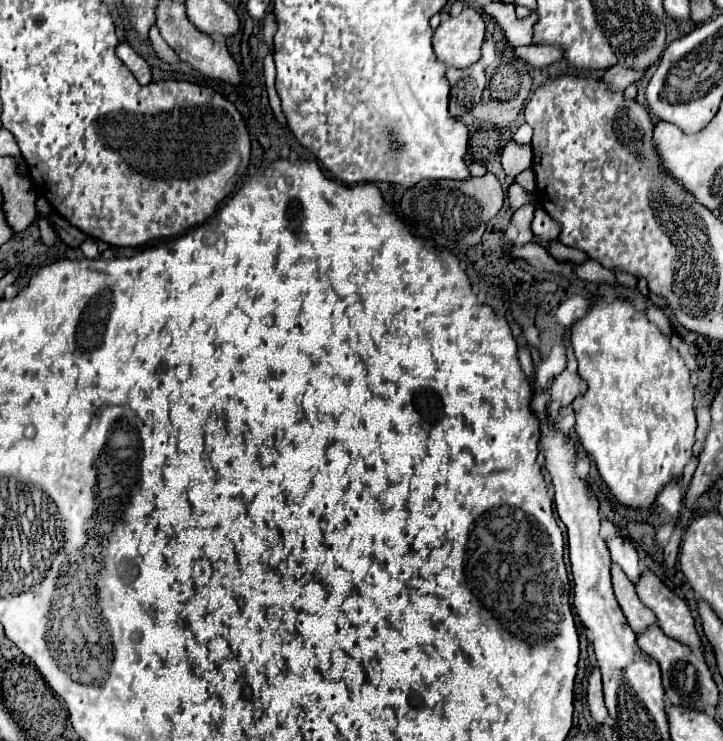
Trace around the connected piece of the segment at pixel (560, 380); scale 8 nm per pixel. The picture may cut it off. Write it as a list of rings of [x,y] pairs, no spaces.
[[[562,372],[560,376],[554,378],[554,382],[550,384],[550,394],[552,400],[560,402],[562,406],[572,404],[574,398],[578,398],[582,394],[582,378],[578,374],[570,374],[570,372]]]

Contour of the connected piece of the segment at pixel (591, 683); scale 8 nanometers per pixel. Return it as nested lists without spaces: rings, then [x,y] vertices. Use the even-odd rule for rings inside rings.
[[[596,668],[590,678],[588,678],[588,708],[592,718],[598,724],[604,724],[608,718],[606,706],[604,706],[604,696],[602,696],[602,678],[600,678],[600,670]]]

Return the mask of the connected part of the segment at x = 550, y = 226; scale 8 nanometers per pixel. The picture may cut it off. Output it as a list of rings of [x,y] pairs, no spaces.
[[[538,208],[536,214],[534,214],[534,220],[532,220],[532,232],[540,238],[540,242],[548,242],[548,240],[556,240],[560,230],[558,230],[558,224],[546,214],[546,210]]]

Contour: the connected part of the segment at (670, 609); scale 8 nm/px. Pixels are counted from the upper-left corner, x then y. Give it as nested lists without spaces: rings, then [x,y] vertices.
[[[644,572],[636,584],[636,592],[644,606],[648,606],[656,618],[662,632],[694,650],[704,650],[700,634],[696,632],[694,618],[688,604],[676,596],[656,574]]]

